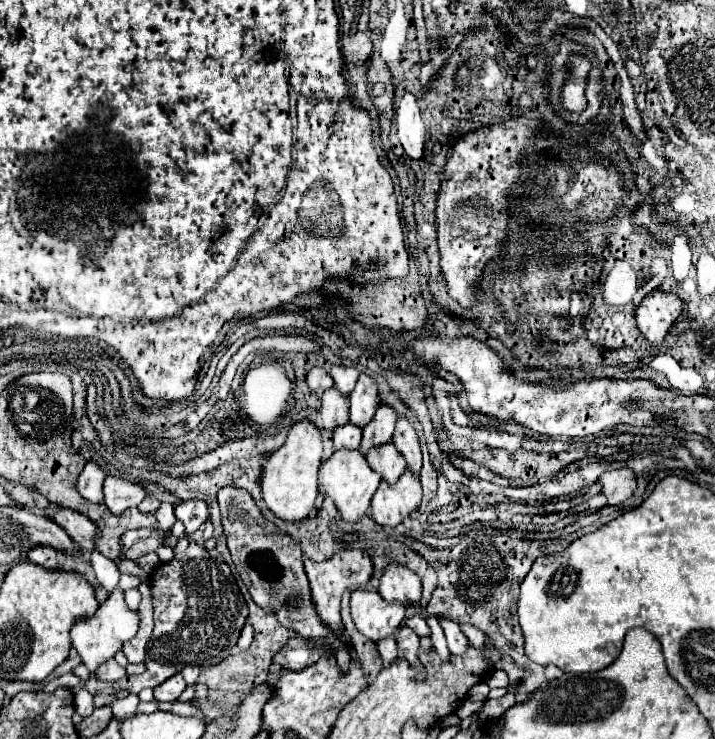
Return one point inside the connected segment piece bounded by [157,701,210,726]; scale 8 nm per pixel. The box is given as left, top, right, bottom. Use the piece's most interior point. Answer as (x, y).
(184, 709)

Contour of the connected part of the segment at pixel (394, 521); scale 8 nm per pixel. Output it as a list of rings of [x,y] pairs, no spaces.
[[[405,469],[395,485],[381,483],[371,499],[371,517],[379,525],[397,527],[421,503],[419,477]]]

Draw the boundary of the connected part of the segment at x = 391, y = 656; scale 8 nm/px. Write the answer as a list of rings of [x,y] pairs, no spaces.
[[[391,635],[389,639],[381,639],[381,643],[377,643],[377,649],[379,649],[379,653],[381,653],[383,665],[389,665],[389,663],[393,663],[393,661],[399,657],[395,635]]]

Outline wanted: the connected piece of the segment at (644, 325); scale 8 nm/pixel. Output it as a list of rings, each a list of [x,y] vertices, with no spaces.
[[[651,291],[647,293],[635,311],[637,325],[649,343],[659,343],[683,311],[683,301],[673,293]]]

